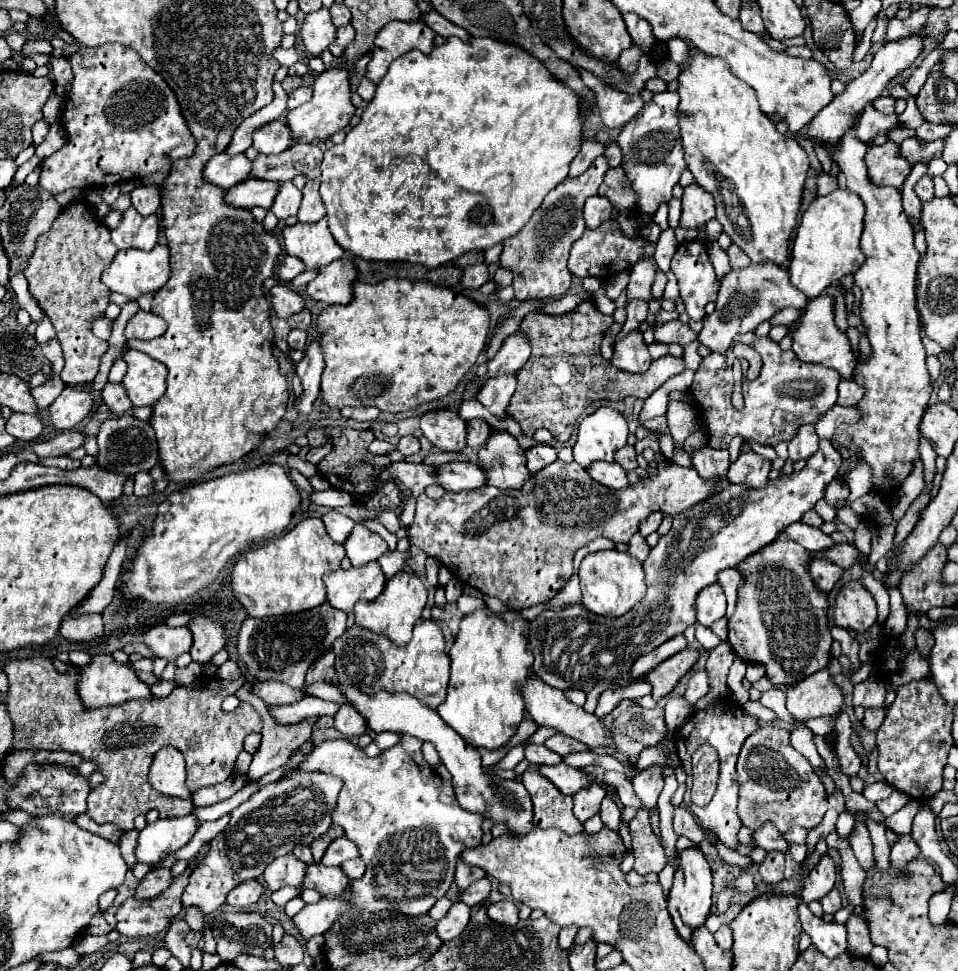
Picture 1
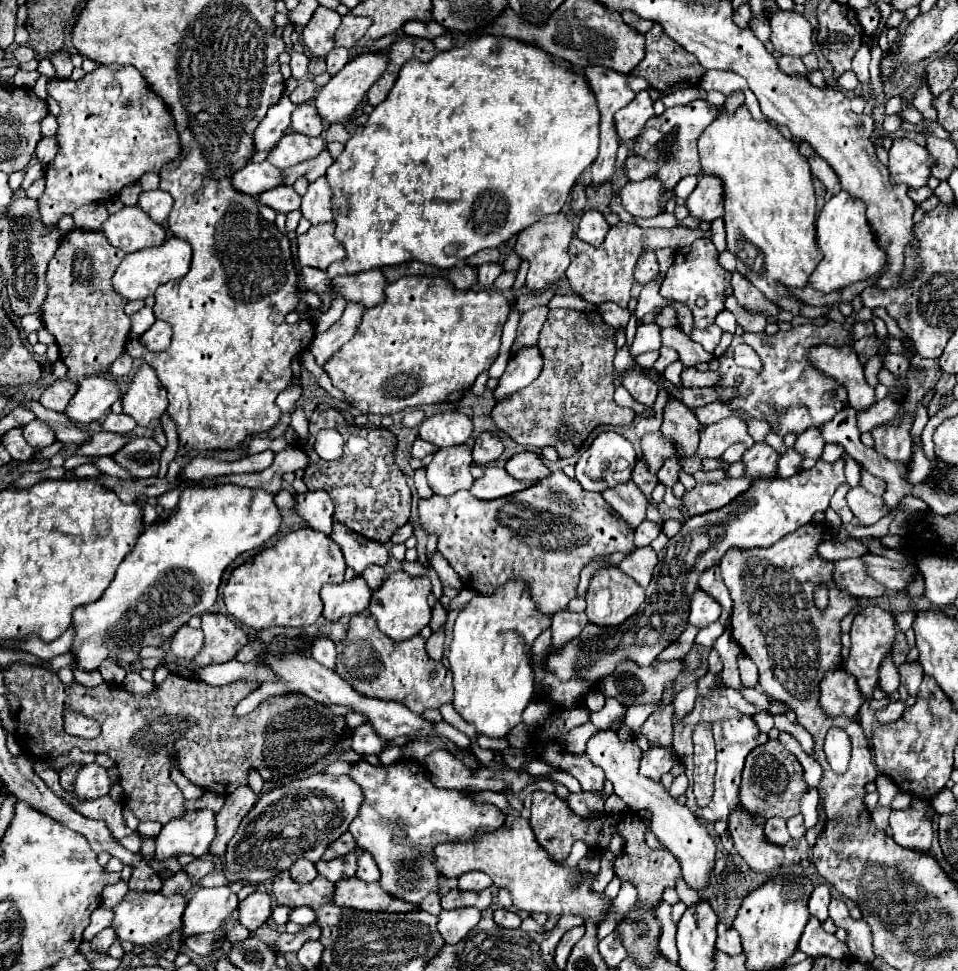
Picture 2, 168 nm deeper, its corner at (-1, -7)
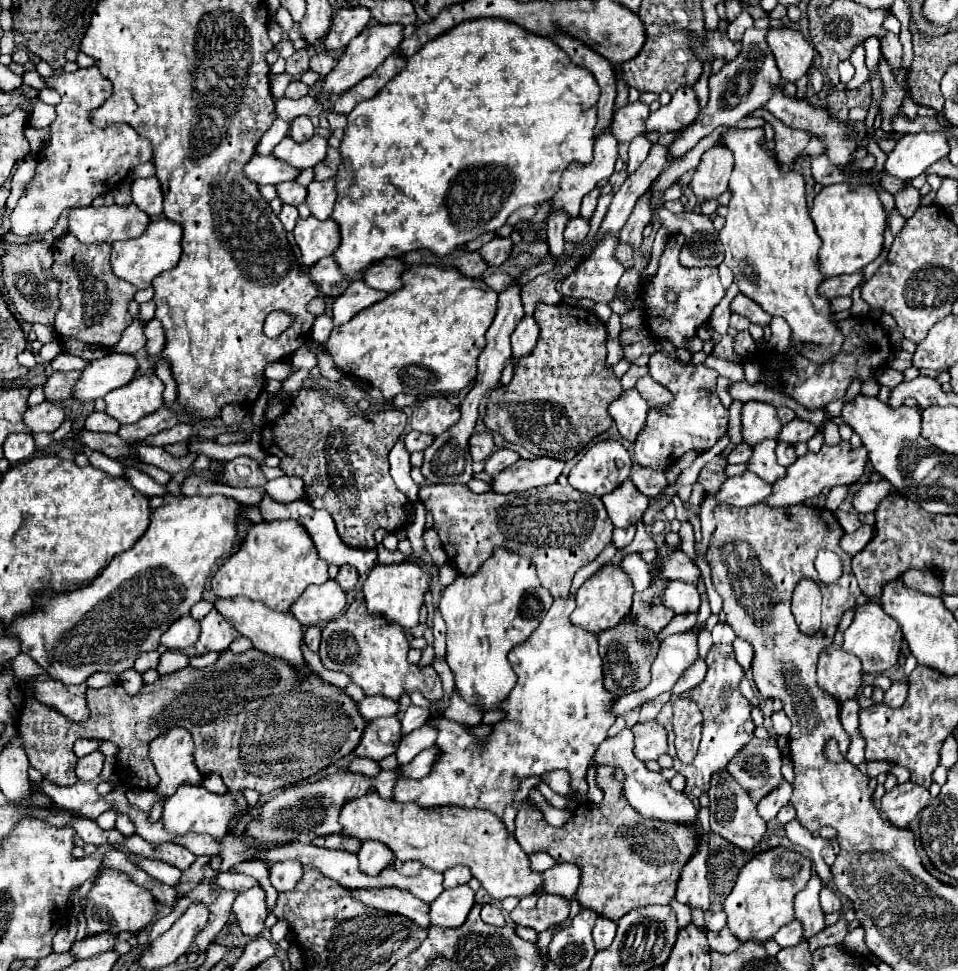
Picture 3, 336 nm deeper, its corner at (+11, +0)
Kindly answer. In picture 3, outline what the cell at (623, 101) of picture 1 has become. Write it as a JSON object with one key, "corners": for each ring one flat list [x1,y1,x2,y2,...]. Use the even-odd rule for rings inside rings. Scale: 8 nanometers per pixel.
{"corners":[[635,101,613,111,611,131,617,141,631,141,637,135,645,133,645,119,649,117,649,105]]}

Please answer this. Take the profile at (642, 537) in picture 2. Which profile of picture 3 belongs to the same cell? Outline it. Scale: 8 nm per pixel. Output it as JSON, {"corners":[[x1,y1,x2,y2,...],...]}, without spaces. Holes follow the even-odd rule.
{"corners":[[635,525,625,527,625,529,615,529,613,531,613,545,615,547,625,547,633,541,633,537,635,537]]}

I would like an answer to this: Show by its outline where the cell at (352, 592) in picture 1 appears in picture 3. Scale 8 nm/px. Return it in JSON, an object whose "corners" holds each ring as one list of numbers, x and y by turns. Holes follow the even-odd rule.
{"corners":[[335,579,321,585,309,585,307,591,291,607,291,615,297,617,301,625,317,625,331,621,343,613,347,605,347,595]]}

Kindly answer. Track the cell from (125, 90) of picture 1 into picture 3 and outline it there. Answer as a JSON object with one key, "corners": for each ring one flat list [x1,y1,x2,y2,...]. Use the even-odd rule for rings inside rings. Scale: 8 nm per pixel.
{"corners":[[95,65,75,73,51,75,43,81,61,95,61,103,55,107,57,119,49,127,51,139,39,153,37,173,11,213,11,231,21,237,47,233,65,209,91,205,95,197,125,179,133,167,151,161,151,143,133,127,99,129,91,123,91,111,101,107,112,93,111,81]]}

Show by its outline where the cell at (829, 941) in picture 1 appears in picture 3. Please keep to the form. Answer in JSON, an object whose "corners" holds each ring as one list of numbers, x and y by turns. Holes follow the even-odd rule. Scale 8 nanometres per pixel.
{"corners":[[797,919,785,927,779,929,779,933,775,935,775,941,781,947,793,947,797,943,803,941,803,931,801,931,801,923,797,923]]}

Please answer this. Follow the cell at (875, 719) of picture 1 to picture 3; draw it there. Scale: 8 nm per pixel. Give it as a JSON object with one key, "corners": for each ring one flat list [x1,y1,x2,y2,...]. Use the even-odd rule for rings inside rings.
{"corners":[[897,681,897,683,893,683,891,685,891,689,889,691,885,691,885,699,883,699,883,705,887,705,887,707,901,707,903,705,903,701,905,701,905,697,907,697,907,691,909,691,909,687,907,687,907,681]]}

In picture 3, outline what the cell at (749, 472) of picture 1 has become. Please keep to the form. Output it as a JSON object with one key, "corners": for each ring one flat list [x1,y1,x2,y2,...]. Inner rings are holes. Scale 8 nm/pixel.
{"corners":[[761,401,743,403,743,443,755,447,763,439,777,439,781,431,781,423,775,415,775,407]]}

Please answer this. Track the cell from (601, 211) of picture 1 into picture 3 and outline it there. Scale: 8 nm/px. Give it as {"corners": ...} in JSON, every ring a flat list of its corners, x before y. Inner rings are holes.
{"corners":[[573,217,569,219,567,227,565,227,565,239,573,241,573,243,581,243,589,233,589,221,583,217]]}

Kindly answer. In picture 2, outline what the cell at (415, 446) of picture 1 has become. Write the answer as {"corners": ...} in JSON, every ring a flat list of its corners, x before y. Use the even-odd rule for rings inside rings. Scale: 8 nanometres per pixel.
{"corners":[[417,438,415,444,413,444,413,448,411,448,413,458,425,458,425,456,435,454,435,452,437,452,437,446,433,446,431,442,425,442,425,440,421,440,421,438]]}

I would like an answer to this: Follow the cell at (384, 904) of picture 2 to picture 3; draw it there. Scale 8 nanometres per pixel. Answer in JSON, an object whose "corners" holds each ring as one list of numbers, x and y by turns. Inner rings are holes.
{"corners":[[381,887,381,889,365,889,365,891,349,891,353,899,381,911,399,913,413,919,417,925,429,925,429,905,417,899,411,891,399,891,397,887]]}

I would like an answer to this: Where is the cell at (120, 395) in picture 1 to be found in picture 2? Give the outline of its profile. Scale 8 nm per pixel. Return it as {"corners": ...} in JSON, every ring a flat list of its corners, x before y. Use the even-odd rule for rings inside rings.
{"corners":[[111,412,111,414,105,418,105,422,101,424,101,430,127,434,127,432,133,432,135,426,137,426,137,424,135,424,127,414,113,414,113,412]]}

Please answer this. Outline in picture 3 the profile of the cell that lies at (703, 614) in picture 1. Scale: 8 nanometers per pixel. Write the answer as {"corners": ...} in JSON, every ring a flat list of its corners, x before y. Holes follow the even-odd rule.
{"corners":[[669,581,667,589,661,593,661,599,675,613,697,613,701,603,697,587,683,581]]}

